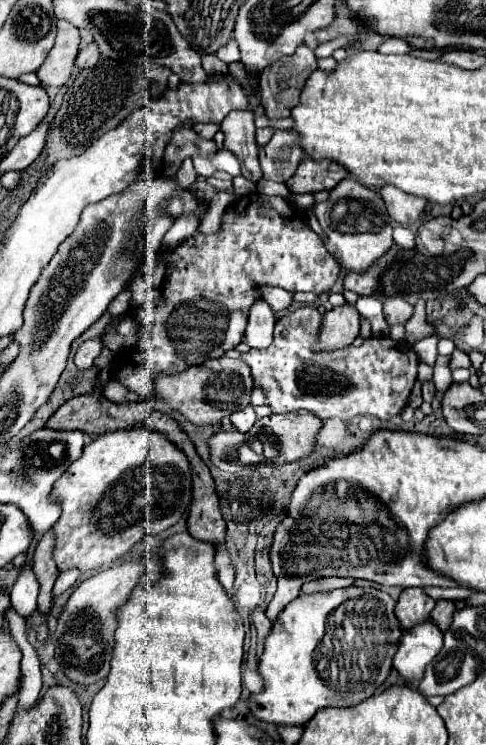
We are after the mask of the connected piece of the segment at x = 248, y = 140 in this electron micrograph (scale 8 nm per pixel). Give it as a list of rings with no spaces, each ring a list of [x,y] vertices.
[[[250,98],[250,110],[232,112],[220,124],[220,130],[226,136],[224,148],[236,154],[242,166],[242,176],[258,182],[260,180],[260,162],[258,162],[258,144],[254,140],[254,116],[252,108],[258,106],[256,98]]]

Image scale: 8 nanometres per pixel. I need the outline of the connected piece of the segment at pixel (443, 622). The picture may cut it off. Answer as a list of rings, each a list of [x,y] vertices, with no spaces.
[[[438,600],[430,618],[432,618],[432,622],[436,622],[440,626],[440,630],[448,630],[448,626],[452,622],[452,614],[454,614],[454,602],[452,600]]]

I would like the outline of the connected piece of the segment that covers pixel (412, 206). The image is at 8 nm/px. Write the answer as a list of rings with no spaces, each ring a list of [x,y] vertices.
[[[392,184],[382,186],[378,192],[380,192],[380,196],[388,208],[390,218],[396,222],[402,222],[404,226],[414,224],[418,220],[418,216],[422,214],[422,210],[426,208],[426,198],[406,194]]]

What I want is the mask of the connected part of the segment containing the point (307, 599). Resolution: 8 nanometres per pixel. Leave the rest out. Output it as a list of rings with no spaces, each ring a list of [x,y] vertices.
[[[348,586],[340,590],[300,594],[294,598],[276,618],[272,630],[264,642],[264,654],[260,658],[260,674],[264,678],[264,692],[250,698],[250,710],[258,720],[284,724],[308,724],[312,714],[322,708],[338,706],[346,708],[360,704],[386,680],[392,670],[392,658],[402,638],[400,622],[394,614],[396,600],[386,592],[372,586]]]

